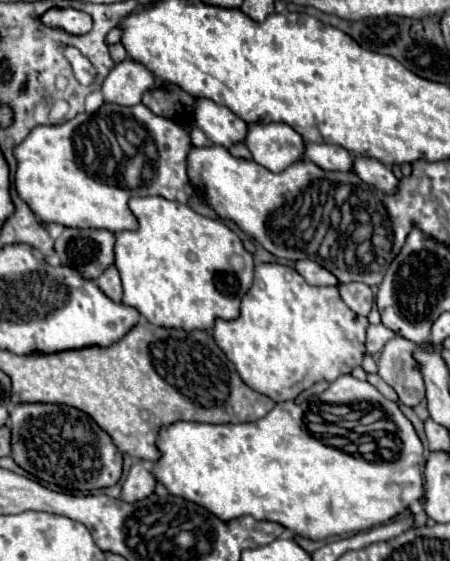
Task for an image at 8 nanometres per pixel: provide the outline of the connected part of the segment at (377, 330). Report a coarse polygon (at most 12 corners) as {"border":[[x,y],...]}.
{"border":[[370,325],[366,335],[366,351],[380,353],[396,333],[388,327]]}

